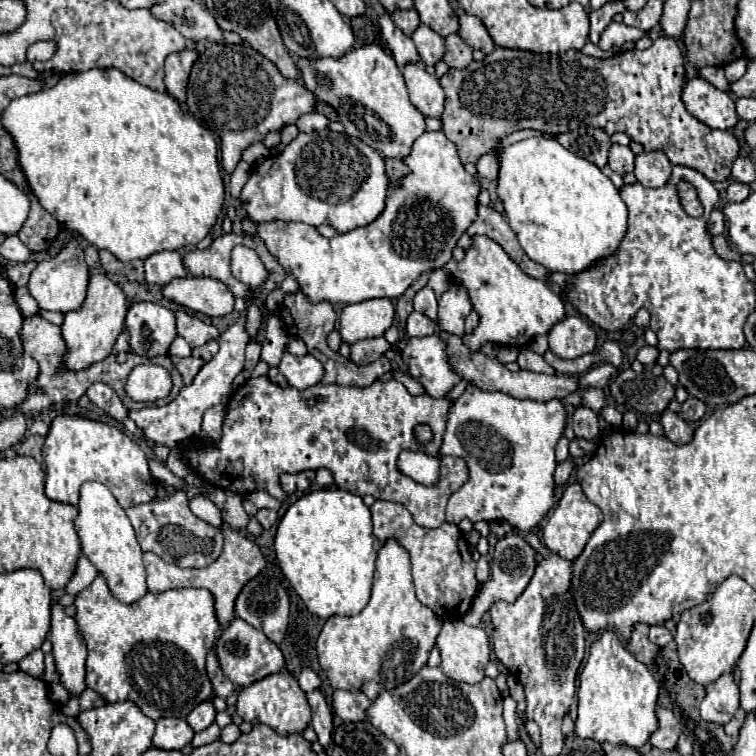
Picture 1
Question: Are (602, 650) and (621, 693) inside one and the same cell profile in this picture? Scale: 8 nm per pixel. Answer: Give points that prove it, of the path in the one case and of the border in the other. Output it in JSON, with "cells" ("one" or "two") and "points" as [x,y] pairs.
{"cells":"one","points":[[604,674]]}

